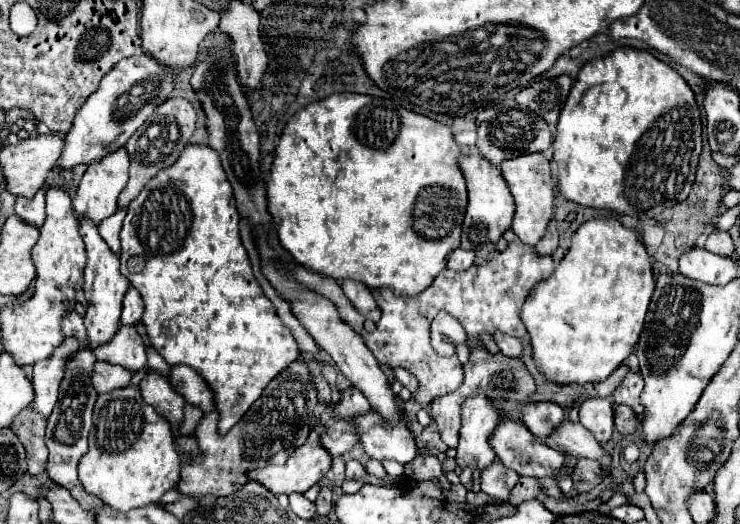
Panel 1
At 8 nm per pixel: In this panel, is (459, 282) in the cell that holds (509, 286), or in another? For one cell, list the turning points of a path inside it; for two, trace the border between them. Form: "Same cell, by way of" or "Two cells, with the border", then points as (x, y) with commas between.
Same cell, by way of (476, 296), (470, 287)

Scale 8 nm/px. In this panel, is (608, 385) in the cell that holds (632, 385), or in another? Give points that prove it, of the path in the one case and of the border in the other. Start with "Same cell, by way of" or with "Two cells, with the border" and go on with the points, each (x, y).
Two cells, with the border (611, 398), (612, 393), (614, 393), (614, 391), (620, 386), (620, 383), (622, 383), (624, 377), (628, 374), (629, 369)

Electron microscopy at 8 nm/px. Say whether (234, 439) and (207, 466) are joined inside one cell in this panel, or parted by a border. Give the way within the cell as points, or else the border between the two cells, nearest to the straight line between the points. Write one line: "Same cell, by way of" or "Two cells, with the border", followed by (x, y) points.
Same cell, by way of (220, 464)

